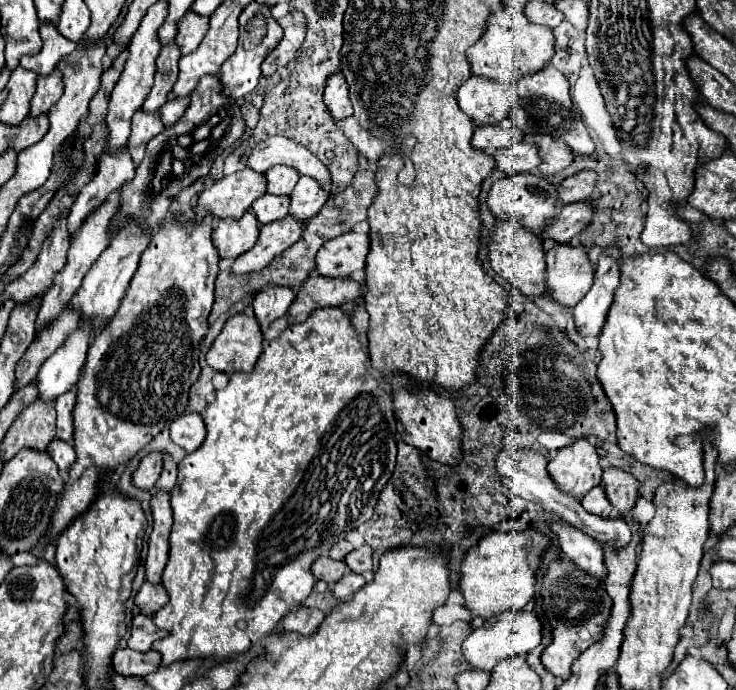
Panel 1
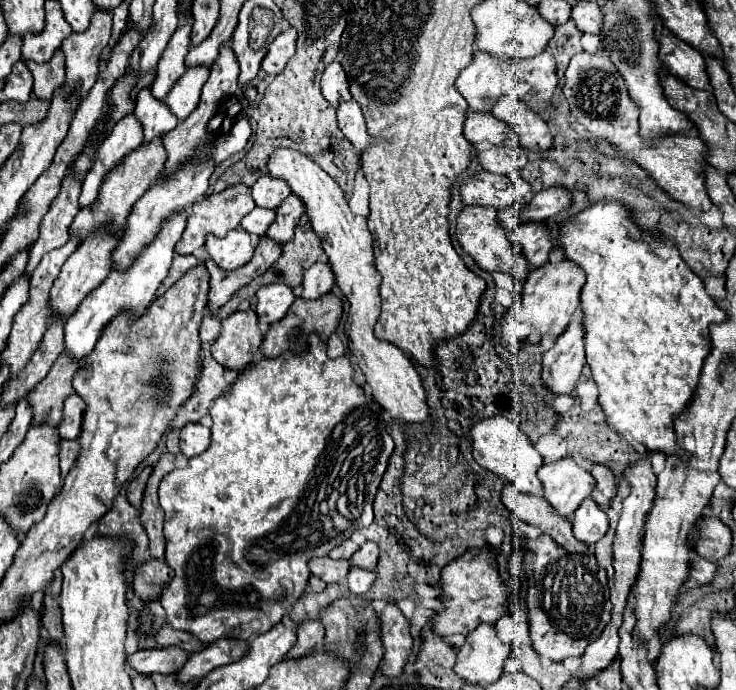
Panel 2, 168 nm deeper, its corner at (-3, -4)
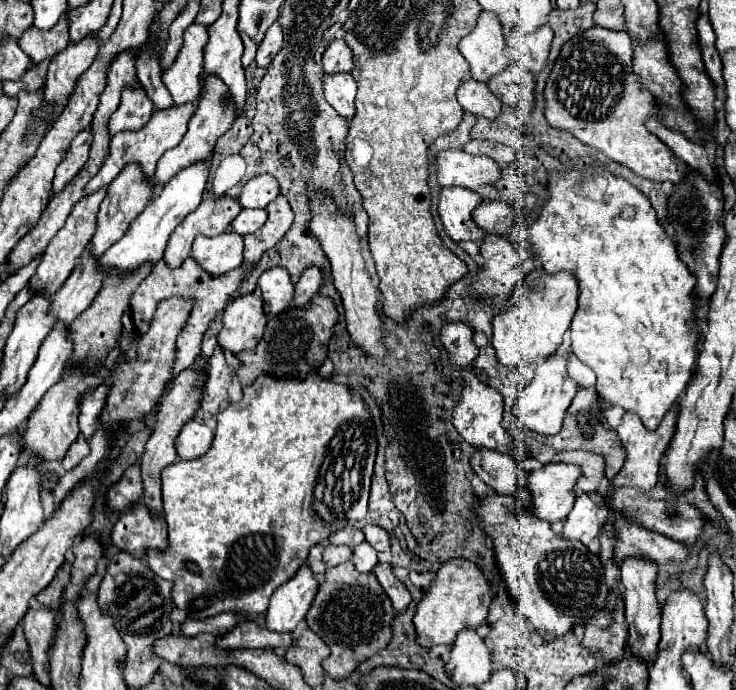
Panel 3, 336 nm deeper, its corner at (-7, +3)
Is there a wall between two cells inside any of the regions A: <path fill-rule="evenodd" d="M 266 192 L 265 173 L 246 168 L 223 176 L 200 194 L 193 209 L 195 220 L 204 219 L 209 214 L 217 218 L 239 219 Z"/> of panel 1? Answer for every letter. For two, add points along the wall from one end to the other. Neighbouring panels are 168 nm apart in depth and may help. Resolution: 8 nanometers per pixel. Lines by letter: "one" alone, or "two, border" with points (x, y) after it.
A: one

